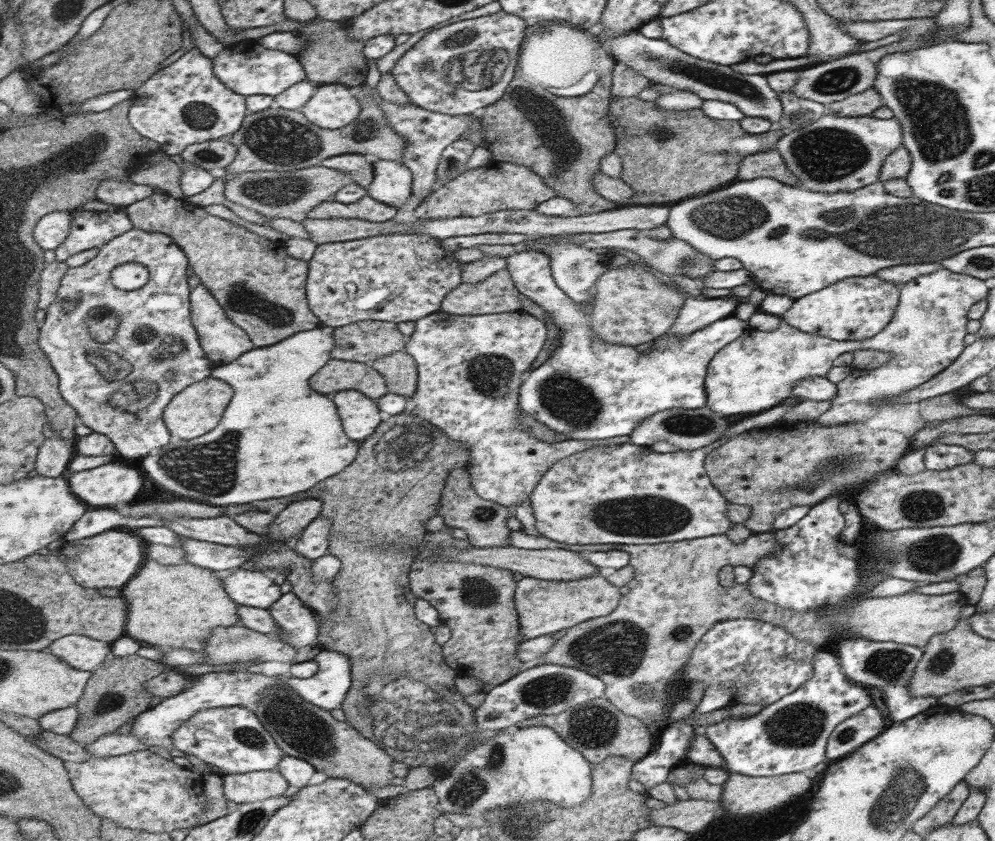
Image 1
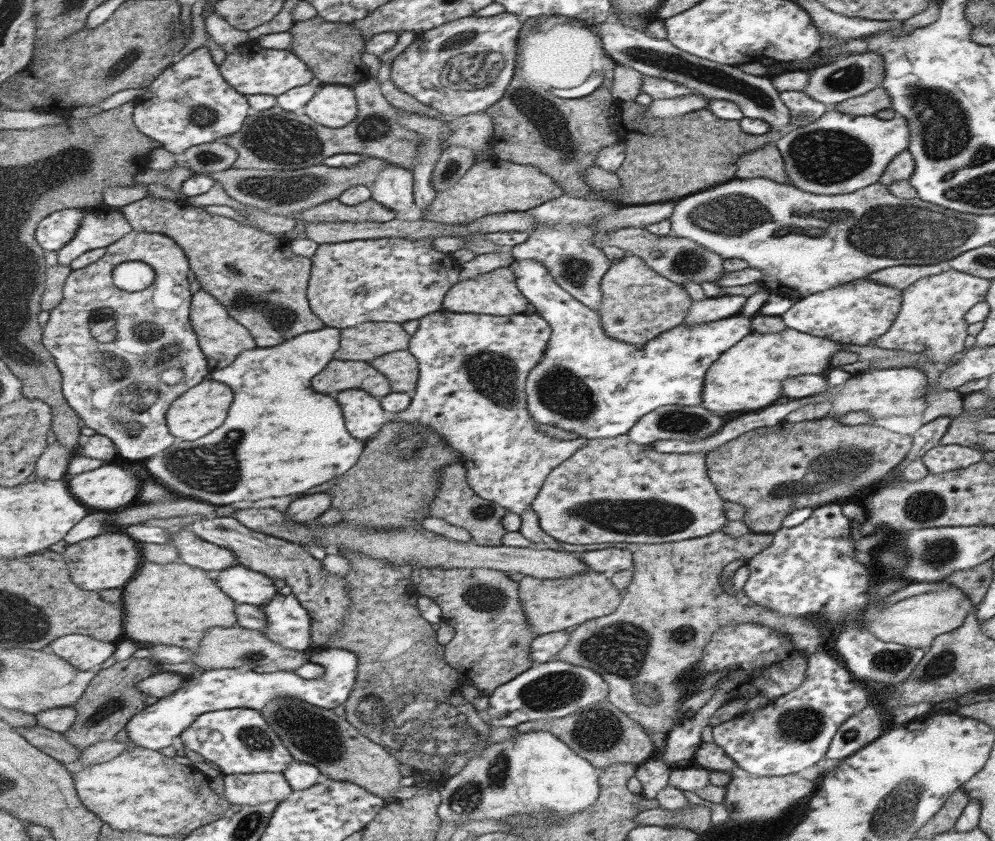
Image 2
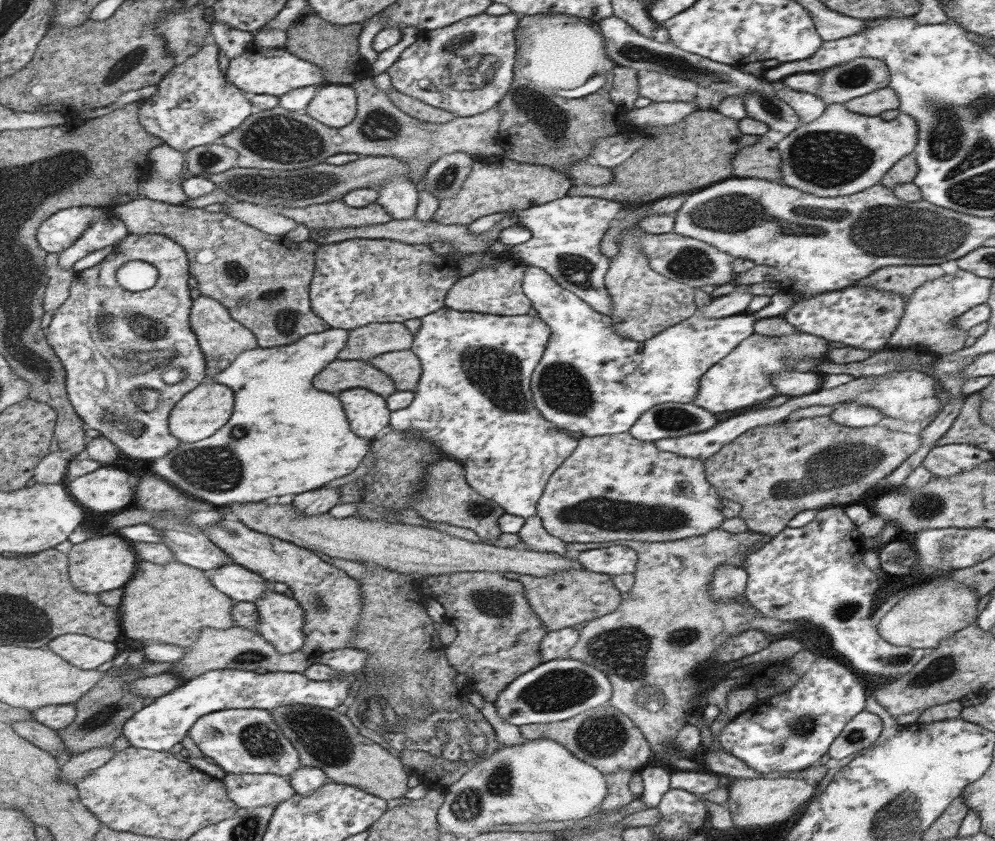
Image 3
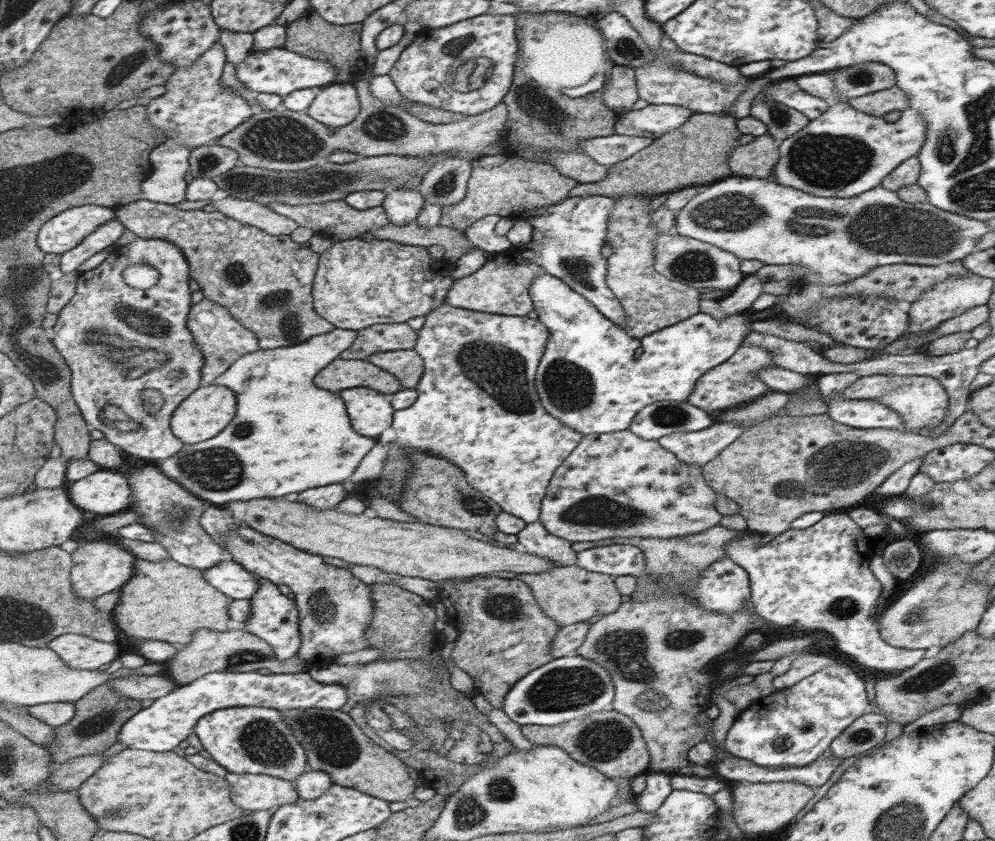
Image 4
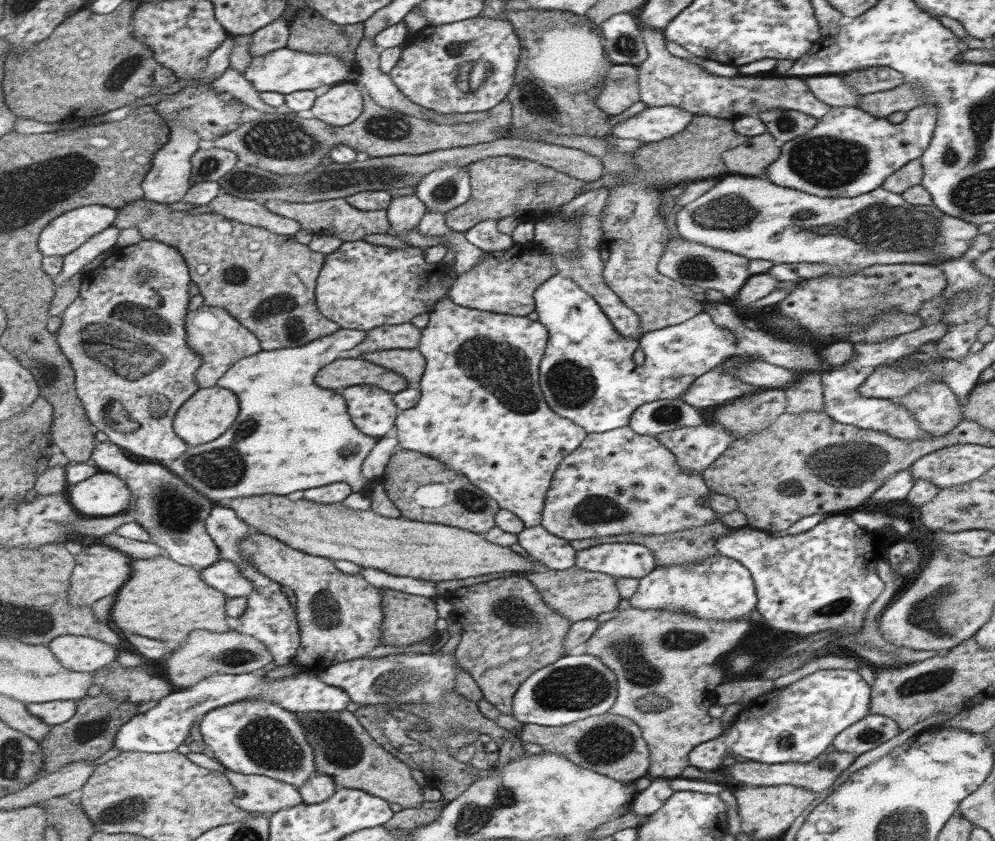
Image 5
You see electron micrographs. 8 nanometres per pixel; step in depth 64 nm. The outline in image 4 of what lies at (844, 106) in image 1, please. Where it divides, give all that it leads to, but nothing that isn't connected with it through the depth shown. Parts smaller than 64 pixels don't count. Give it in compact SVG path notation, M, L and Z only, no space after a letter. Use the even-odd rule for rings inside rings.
M897 87L879 90L847 100L851 109L857 110L865 115L882 118L891 111L903 111L908 101L904 93Z

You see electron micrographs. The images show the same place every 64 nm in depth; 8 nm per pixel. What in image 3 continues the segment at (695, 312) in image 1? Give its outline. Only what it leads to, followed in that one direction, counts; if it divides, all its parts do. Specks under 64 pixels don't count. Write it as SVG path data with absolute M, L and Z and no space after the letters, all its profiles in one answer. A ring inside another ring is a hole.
M739 284L735 288L736 290L732 293L711 298L709 304L698 308L696 314L705 316L705 318L723 318L739 313L744 314L745 307L747 307L753 294L747 292L749 288L743 284Z

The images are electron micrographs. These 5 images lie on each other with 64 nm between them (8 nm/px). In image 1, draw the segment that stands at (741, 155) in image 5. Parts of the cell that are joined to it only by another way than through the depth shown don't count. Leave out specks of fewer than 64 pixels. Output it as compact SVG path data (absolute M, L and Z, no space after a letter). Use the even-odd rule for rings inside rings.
M775 149L744 157L743 162L739 163L738 172L741 172L741 174L736 174L740 180L765 177L783 184L797 186L797 178L789 174L789 169L785 167L783 159Z

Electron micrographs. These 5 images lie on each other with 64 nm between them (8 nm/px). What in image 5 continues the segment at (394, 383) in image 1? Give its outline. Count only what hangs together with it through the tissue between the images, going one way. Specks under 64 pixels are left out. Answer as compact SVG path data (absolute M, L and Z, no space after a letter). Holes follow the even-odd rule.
M389 349L373 350L374 352L364 353L359 359L375 363L399 374L408 386L416 386L425 372L426 361L415 349Z

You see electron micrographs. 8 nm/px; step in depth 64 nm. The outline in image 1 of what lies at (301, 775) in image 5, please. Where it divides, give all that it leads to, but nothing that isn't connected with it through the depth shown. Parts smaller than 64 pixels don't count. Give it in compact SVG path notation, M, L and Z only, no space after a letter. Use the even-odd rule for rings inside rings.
M223 706L199 711L171 735L174 748L222 769L223 775L279 770L287 752L275 742L274 735L254 710Z

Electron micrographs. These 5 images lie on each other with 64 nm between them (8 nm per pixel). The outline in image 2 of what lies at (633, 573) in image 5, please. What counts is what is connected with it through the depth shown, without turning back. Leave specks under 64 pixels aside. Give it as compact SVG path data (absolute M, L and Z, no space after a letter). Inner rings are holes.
M611 547L582 552L581 562L595 573L604 571L621 572L629 570L633 566L633 555L627 549Z

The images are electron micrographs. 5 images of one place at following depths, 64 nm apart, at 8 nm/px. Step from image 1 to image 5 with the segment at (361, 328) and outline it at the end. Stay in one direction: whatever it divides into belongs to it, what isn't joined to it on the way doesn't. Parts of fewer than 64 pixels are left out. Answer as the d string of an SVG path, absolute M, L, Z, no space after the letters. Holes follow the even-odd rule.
M401 323L396 325L381 325L365 331L363 341L357 343L355 348L346 350L343 359L358 359L364 353L373 350L389 349L415 349L419 342L421 332L413 324Z

